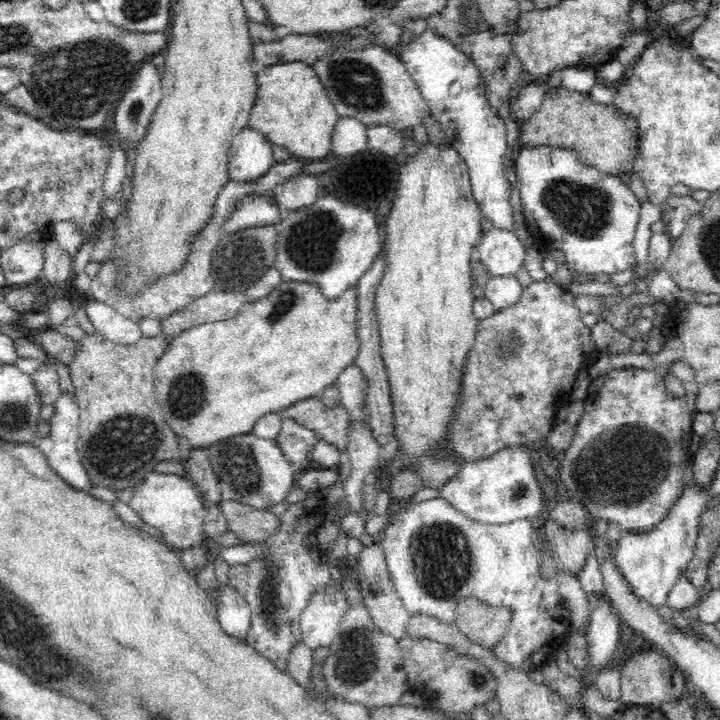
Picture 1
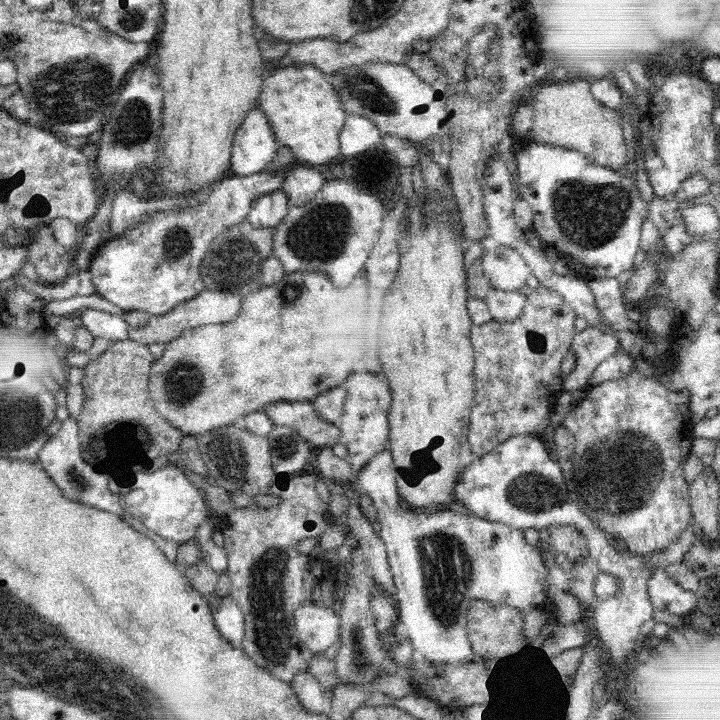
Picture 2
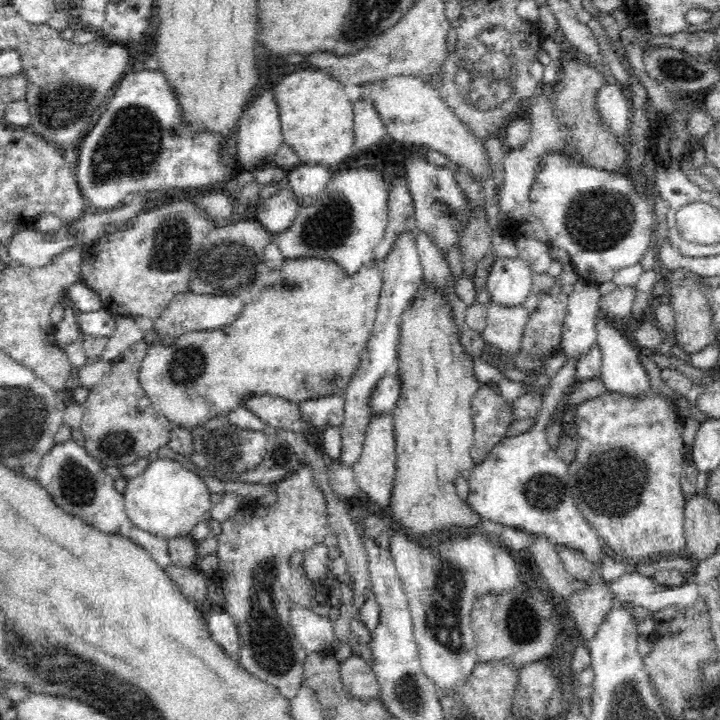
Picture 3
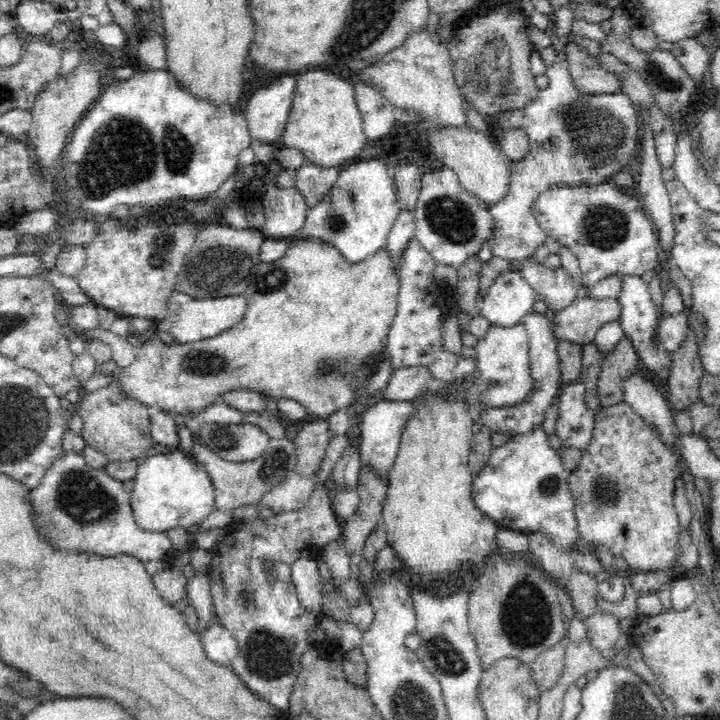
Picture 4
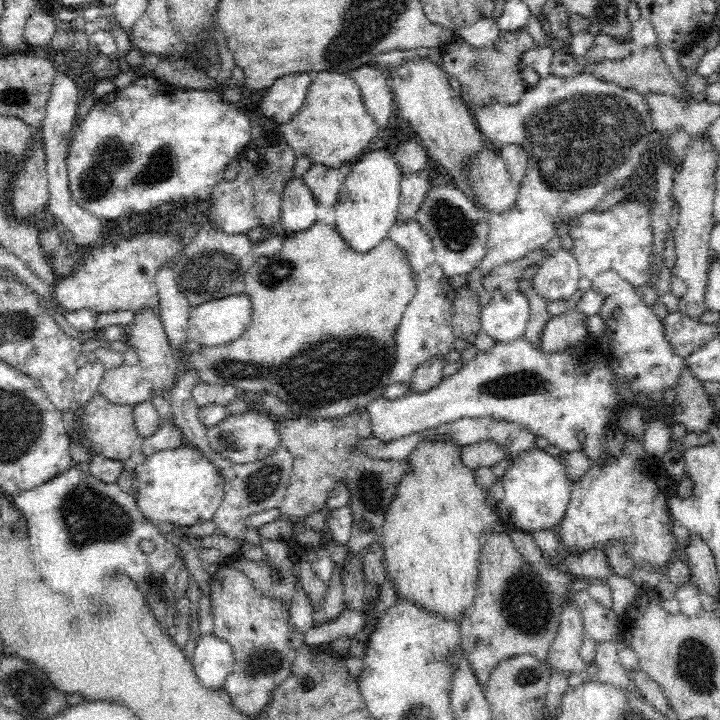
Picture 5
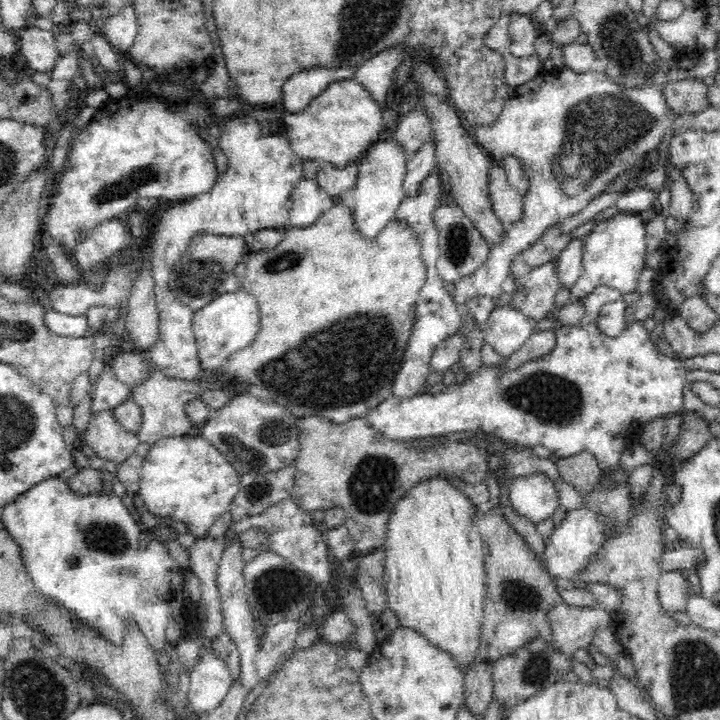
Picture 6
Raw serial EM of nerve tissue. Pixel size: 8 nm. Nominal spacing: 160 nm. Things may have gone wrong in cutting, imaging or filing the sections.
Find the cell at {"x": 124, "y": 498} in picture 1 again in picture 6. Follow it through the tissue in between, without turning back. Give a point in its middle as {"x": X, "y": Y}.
{"x": 184, "y": 479}

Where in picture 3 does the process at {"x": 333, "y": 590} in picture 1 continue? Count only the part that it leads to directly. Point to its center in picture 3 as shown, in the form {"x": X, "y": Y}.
{"x": 316, "y": 634}

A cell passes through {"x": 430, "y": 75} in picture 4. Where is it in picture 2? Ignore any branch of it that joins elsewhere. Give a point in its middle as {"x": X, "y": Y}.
{"x": 426, "y": 11}

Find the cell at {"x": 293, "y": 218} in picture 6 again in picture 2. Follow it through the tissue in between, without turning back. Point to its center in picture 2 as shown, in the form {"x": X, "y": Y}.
{"x": 267, "y": 212}

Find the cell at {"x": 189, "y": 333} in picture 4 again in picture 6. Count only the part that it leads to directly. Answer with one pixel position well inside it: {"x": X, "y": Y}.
{"x": 227, "y": 323}

